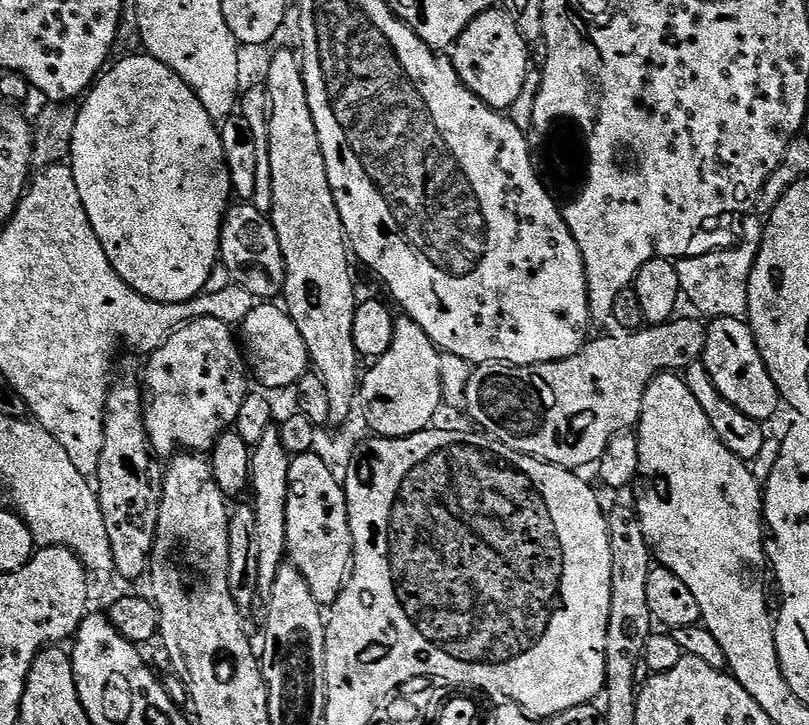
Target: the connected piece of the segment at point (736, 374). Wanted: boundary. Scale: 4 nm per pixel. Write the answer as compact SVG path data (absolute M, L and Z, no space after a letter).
M713 317L706 324L705 348L700 360L712 385L731 405L751 420L767 422L781 408L776 383L758 350L751 325L745 319Z

